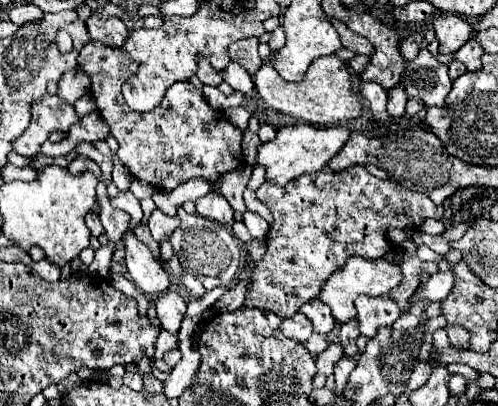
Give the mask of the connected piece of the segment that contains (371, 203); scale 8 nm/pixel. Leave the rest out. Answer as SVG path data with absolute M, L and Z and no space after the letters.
M361 165L339 173L325 167L319 173L301 175L285 187L265 181L257 189L257 199L271 209L275 221L267 235L267 253L251 273L245 307L269 309L279 317L291 317L303 303L315 299L329 275L349 257L383 257L391 249L385 241L387 229L411 229L419 227L425 217L441 219L443 215L443 207L435 205L429 195L377 179Z

